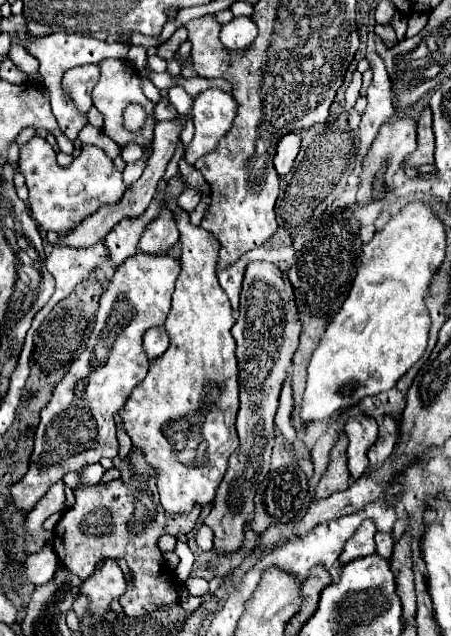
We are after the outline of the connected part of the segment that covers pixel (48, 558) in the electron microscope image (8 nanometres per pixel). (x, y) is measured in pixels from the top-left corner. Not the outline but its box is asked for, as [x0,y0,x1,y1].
[26,543,58,585]

